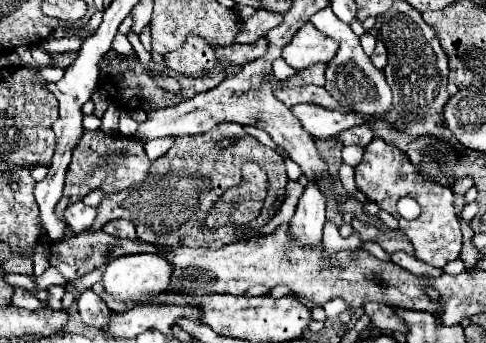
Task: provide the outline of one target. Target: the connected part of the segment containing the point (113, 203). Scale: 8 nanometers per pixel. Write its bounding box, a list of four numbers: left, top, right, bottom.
[91,122,287,248]

